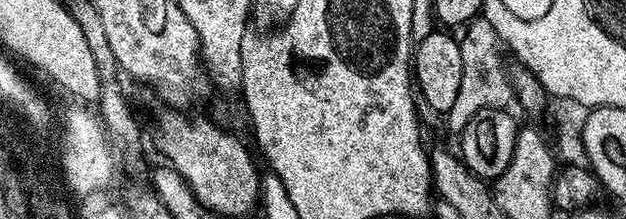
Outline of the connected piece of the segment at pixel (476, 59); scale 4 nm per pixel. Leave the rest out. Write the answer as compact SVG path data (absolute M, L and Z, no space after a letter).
M480 16L467 23L464 32L464 38L459 39L462 52L462 85L458 88L458 97L454 99L454 108L446 111L448 126L453 132L463 130L478 112L486 108L498 110L507 107L509 105L507 102L511 103L514 98L510 70L507 65L504 67L505 55L502 53L497 27L492 27L484 16Z

